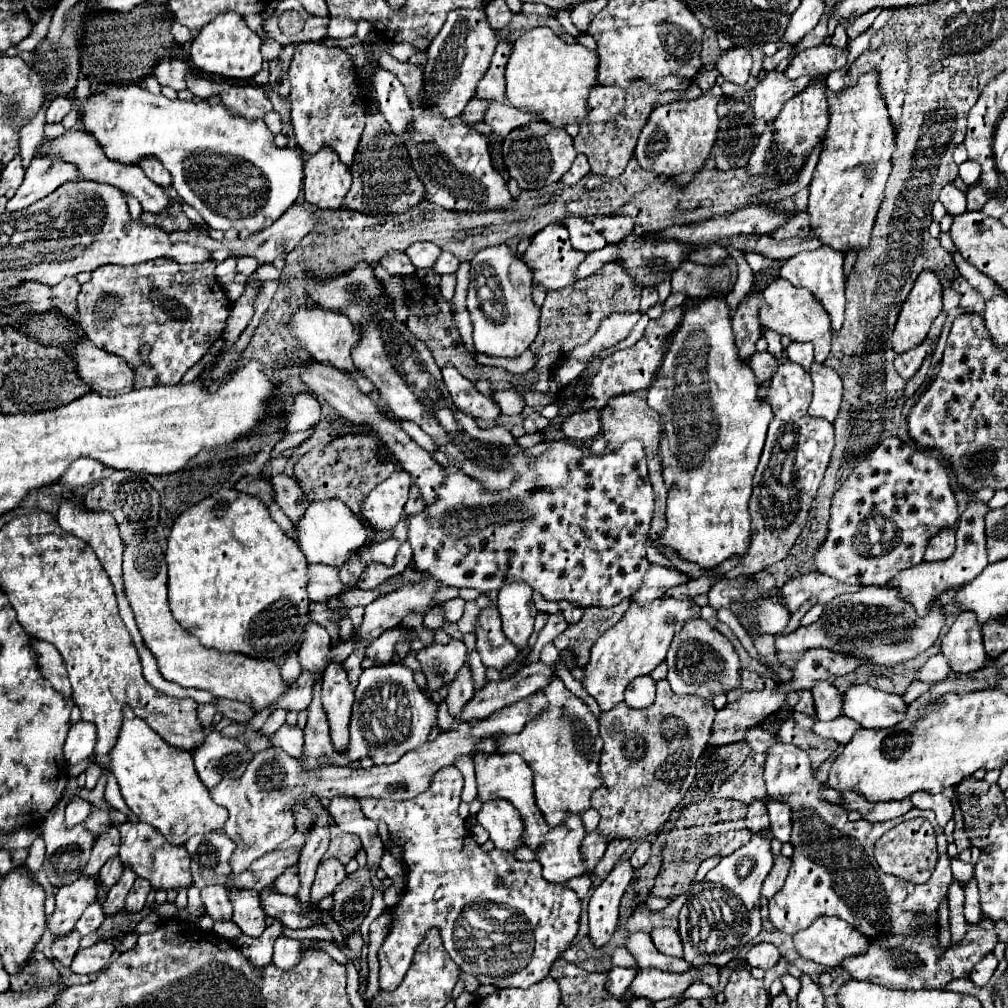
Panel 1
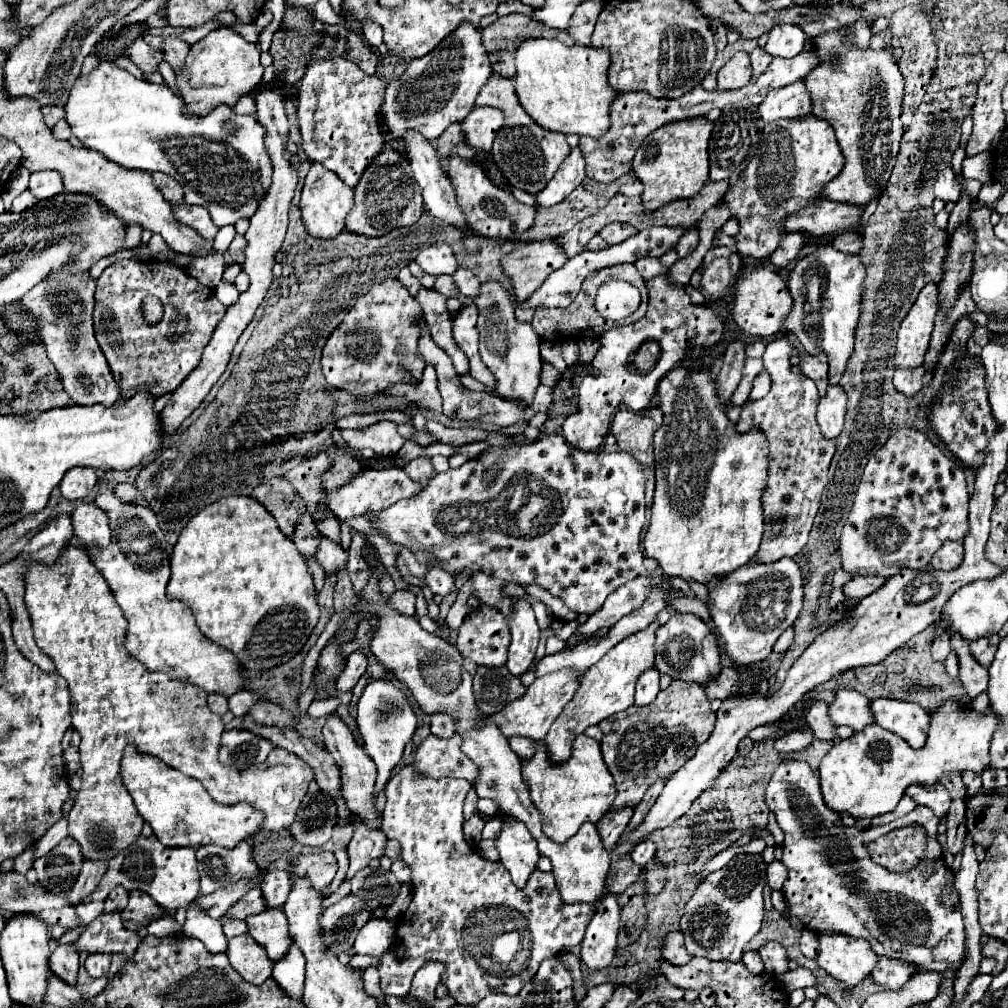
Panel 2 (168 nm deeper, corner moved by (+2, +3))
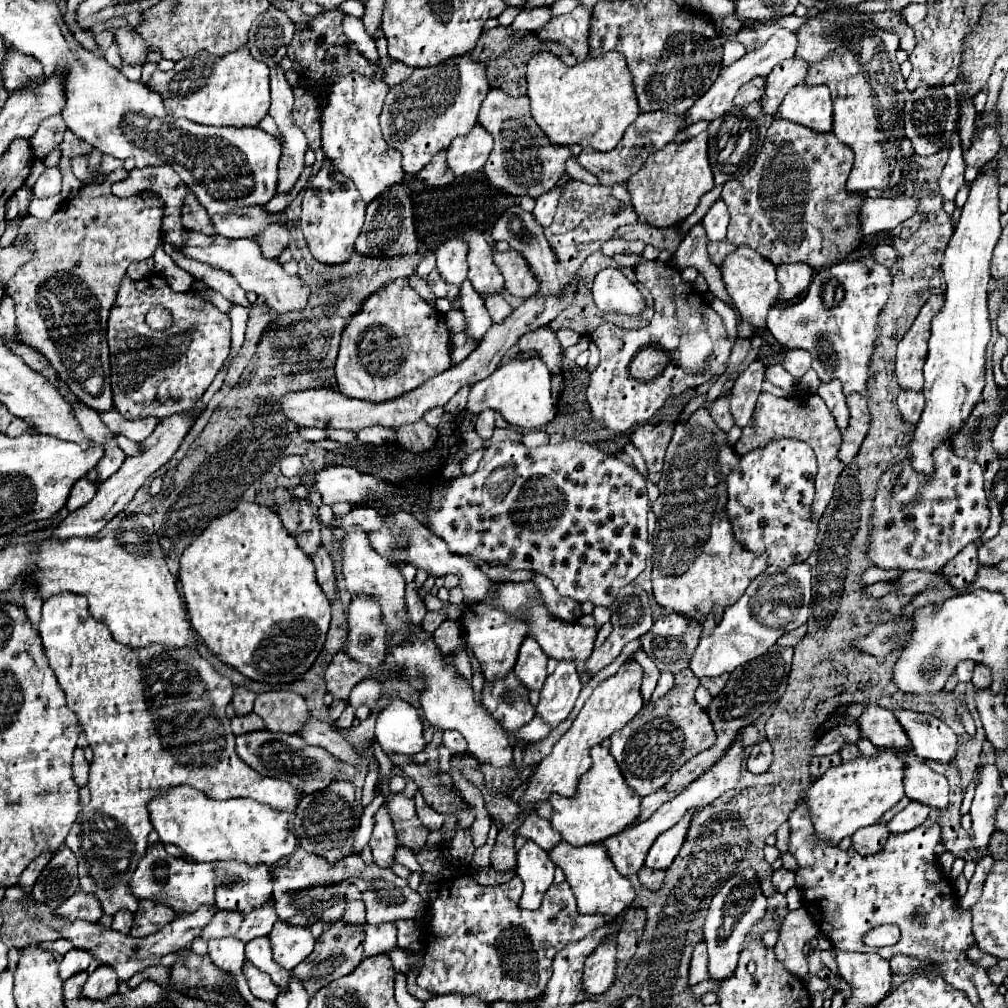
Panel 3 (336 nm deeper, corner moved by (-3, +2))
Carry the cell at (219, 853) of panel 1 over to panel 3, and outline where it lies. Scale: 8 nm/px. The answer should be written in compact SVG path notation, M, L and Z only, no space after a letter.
M214 861L212 865L216 873L216 907L218 909L238 909L242 913L250 913L270 897L274 877L270 877L268 865L246 865L240 861Z

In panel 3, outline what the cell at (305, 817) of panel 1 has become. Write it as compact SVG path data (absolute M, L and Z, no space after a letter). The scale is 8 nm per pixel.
M332 781L326 789L300 799L294 813L294 833L298 837L298 845L310 853L326 857L330 863L336 863L352 853L352 837L360 825L360 817L362 805L356 799L354 785L348 781Z

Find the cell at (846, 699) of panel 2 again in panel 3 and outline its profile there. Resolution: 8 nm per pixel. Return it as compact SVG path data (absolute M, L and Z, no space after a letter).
M866 705L862 715L856 719L856 725L858 729L862 729L862 735L870 739L876 747L910 749L910 741L902 725L896 721L894 713L888 709L882 709L878 705Z

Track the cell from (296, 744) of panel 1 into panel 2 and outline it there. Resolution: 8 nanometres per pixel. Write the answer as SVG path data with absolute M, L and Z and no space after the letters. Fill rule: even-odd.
M403 766L387 782L385 790L387 790L387 804L383 810L383 832L387 834L387 838L395 838L401 842L403 862L409 864L413 872L413 900L397 926L397 936L401 938L403 954L409 954L409 958L397 958L395 950L389 950L387 954L381 956L379 974L381 974L381 990L385 994L405 996L411 988L411 980L415 972L425 962L443 962L445 972L441 976L441 984L447 986L449 996L453 996L457 1004L469 1004L469 1006L477 1004L489 992L503 992L513 996L537 974L537 968L545 958L557 956L565 948L583 942L585 928L597 910L595 904L565 904L557 892L555 878L541 870L533 872L529 884L523 890L519 890L511 882L511 876L501 862L489 862L477 856L477 852L469 846L461 828L463 800L471 790L471 784L467 780L457 780L457 778L431 780L427 776L413 772L413 766ZM509 932L515 934L513 958L509 958L509 954L501 954L495 950L495 940L501 934L509 934Z

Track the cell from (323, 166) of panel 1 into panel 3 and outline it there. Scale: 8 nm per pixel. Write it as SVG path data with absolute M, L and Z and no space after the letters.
M324 165L304 193L302 217L300 217L300 227L304 231L306 243L314 259L328 265L344 263L354 251L354 241L364 223L364 209L366 203L362 201L354 183L346 179L342 173L338 173L334 167Z

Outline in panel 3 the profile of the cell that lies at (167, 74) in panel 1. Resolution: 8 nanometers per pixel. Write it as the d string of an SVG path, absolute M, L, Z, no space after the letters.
M116 29L114 37L116 37L116 43L120 45L120 55L124 63L130 63L130 65L146 63L146 57L148 57L146 41L142 41L142 37L134 29Z

